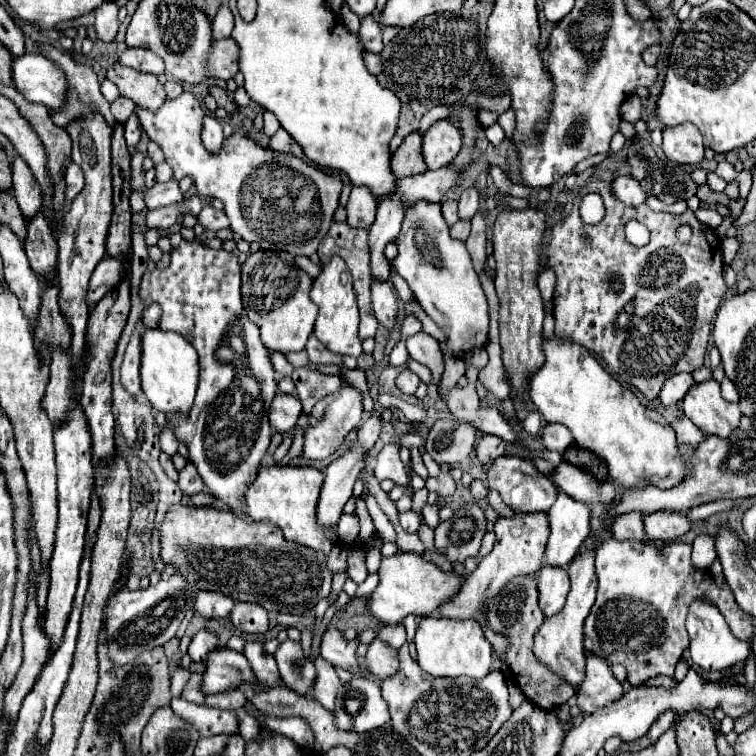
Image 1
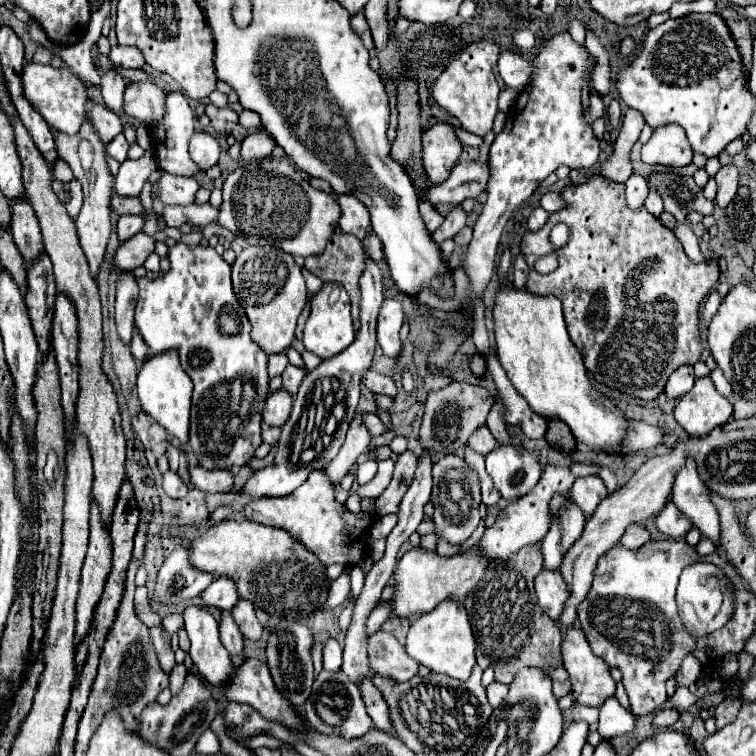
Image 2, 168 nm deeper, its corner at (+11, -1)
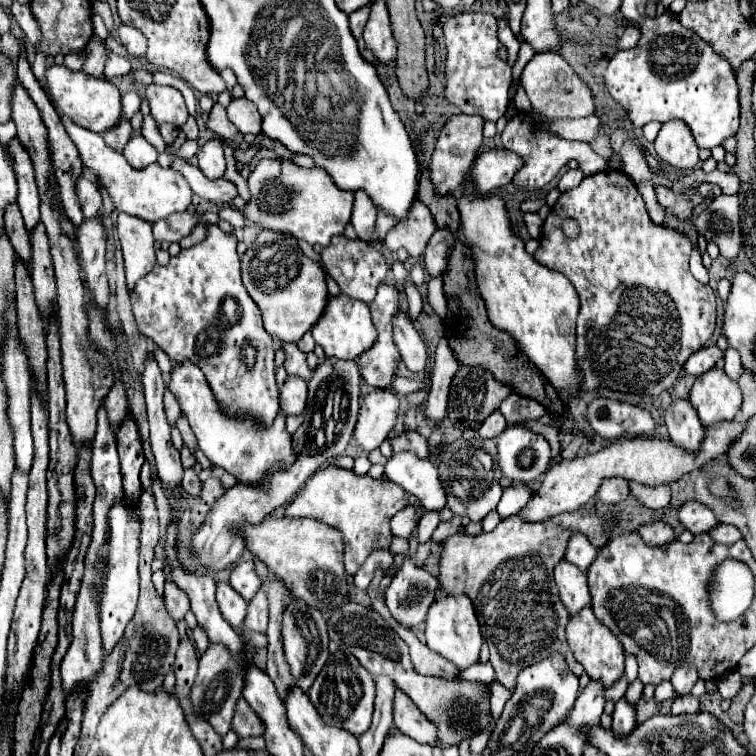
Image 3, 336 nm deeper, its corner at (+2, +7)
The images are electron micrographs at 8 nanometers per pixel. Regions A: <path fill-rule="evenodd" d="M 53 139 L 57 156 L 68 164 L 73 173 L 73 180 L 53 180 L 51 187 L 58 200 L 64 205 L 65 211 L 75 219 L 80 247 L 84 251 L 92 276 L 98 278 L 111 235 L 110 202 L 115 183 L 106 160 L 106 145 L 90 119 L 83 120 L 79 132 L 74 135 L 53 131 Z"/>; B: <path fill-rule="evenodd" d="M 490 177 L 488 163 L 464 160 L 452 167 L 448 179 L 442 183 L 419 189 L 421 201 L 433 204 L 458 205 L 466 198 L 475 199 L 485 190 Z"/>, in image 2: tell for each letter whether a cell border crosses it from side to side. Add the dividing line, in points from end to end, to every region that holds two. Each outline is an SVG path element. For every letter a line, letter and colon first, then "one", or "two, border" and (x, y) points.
A: two, border (73, 179), (79, 182), (82, 189), (82, 203), (75, 219)
B: one

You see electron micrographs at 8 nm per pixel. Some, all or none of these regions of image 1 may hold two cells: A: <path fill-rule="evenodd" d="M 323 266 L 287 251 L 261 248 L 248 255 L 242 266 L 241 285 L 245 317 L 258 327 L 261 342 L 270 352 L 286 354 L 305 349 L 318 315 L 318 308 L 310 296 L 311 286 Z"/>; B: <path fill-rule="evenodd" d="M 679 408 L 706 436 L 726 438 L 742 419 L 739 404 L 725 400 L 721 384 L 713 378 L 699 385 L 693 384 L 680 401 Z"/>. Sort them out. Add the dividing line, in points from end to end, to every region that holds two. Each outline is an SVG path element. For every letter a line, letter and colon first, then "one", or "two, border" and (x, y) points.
A: two, border (296, 256), (297, 262), (313, 278)
B: one

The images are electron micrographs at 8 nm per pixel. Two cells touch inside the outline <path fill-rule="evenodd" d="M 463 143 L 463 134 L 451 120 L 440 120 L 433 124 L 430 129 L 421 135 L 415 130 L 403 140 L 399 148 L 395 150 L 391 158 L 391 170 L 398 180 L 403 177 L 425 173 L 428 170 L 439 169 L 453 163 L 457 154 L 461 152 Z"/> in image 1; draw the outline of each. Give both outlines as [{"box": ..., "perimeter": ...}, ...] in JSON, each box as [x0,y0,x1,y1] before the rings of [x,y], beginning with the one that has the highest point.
[{"box":[422,119,463,170],"perimeter":[[[453,119],[440,120],[422,136],[422,151],[428,170],[452,164],[461,152],[463,134]]]},{"box":[391,130,428,180],"perimeter":[[[415,130],[405,137],[403,143],[392,154],[391,170],[398,176],[398,180],[428,171],[422,151],[422,139],[421,133]]]}]

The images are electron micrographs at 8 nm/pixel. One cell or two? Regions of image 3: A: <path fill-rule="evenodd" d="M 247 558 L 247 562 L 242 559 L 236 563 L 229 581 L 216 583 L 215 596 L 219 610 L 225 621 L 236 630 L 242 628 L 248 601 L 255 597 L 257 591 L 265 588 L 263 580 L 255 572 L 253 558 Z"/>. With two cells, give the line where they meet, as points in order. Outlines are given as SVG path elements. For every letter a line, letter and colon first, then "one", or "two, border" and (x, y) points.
A: two, border (229, 581), (228, 583), (247, 601)

